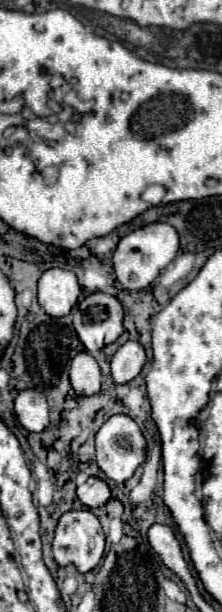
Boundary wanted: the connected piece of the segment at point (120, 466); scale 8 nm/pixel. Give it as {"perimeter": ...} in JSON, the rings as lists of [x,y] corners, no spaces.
{"perimeter":[[[112,415],[96,433],[96,463],[108,479],[128,481],[146,459],[146,441],[128,415]]]}

